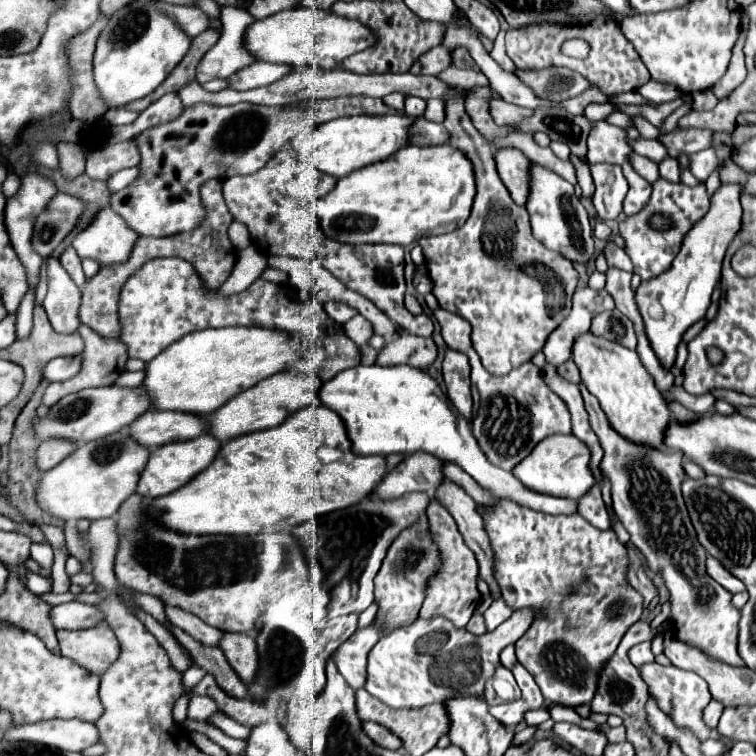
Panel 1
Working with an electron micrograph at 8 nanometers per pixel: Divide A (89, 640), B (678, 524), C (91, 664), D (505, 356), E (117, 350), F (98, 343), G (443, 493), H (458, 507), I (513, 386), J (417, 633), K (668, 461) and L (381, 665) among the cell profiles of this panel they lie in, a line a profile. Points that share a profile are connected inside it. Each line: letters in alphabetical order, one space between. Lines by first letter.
A C
B K
D
E F
G H
I
J L

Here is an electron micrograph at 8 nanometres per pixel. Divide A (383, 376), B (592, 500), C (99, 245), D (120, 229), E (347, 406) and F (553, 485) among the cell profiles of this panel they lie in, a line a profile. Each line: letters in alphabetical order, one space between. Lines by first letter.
A E
B
C D
F

